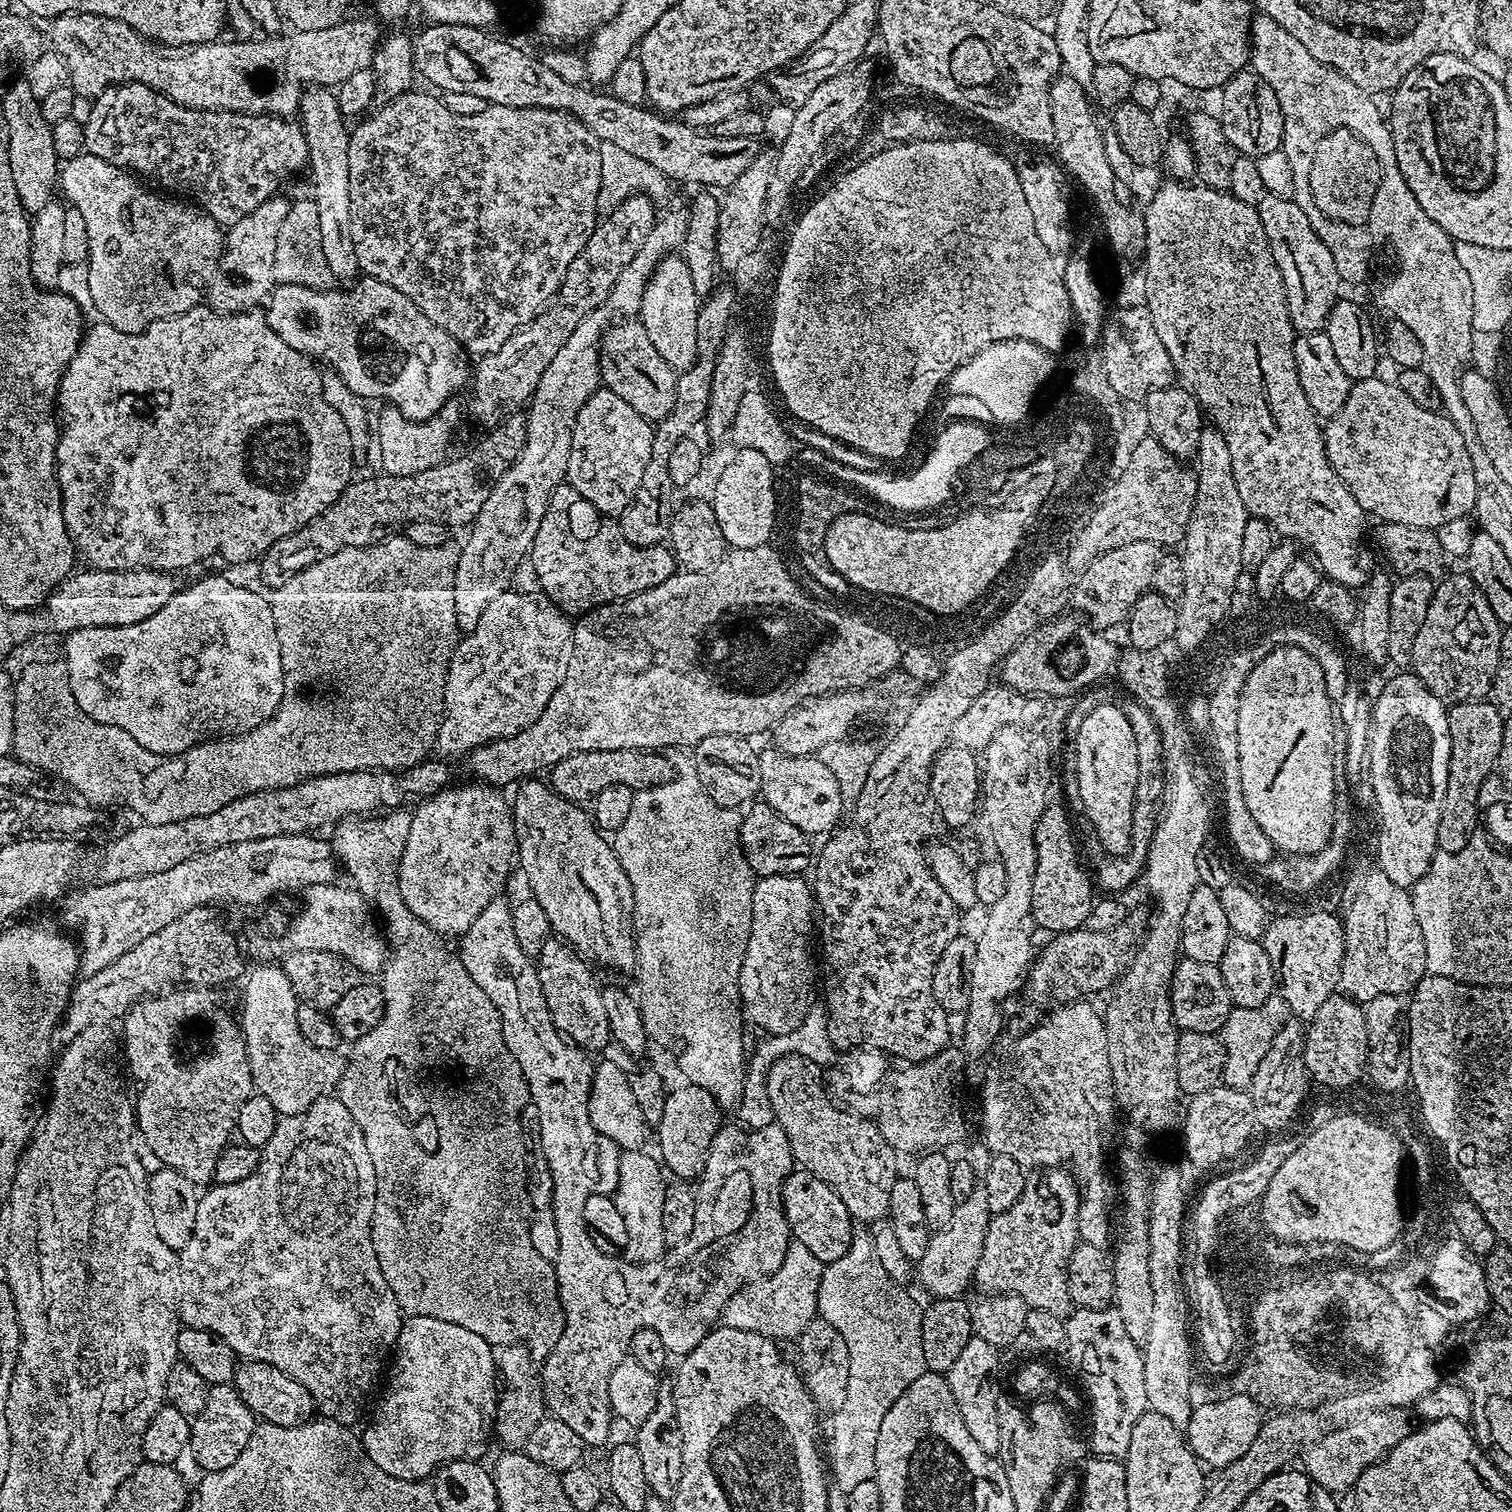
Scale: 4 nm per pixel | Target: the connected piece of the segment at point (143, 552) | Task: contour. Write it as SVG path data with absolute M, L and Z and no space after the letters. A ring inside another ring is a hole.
M197 306L186 313L173 319L160 319L154 321L148 328L140 333L122 333L105 322L97 322L92 328L85 331L74 358L68 363L64 376L60 380L60 388L56 391L56 408L58 409L58 420L62 425L60 430L60 441L56 444L56 481L60 487L60 498L64 502L64 521L66 530L72 539L72 545L81 557L89 560L91 567L97 572L129 572L132 568L149 568L155 572L170 572L180 574L183 568L192 568L211 556L220 555L222 559L229 560L232 564L240 564L243 560L255 561L264 555L264 551L274 542L294 534L299 528L305 528L316 516L320 516L329 508L342 494L342 490L353 479L354 467L352 465L350 434L347 433L346 424L338 416L338 411L330 406L323 398L321 369L309 357L304 356L294 346L286 346L278 334L268 324L268 317L263 311L253 310L251 312L239 312L237 316L224 316L220 312L207 306Z

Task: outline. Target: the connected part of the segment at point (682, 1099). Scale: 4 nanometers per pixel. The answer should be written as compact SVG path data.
M687 1082L681 1083L681 1085L681 1088L676 1088L673 1092L671 1089L664 1097L664 1109L658 1125L658 1131L660 1131L660 1152L658 1151L658 1156L662 1161L663 1167L671 1175L672 1172L676 1175L675 1179L677 1181L692 1182L704 1172L706 1158L710 1154L710 1142L714 1142L716 1132L722 1126L722 1120L720 1120L722 1109L720 1103L705 1088L700 1088L697 1084Z

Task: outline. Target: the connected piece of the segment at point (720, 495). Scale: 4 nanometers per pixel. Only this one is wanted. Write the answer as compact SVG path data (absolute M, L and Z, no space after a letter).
M743 447L720 472L716 480L716 497L710 503L718 518L718 526L722 526L722 534L732 548L753 548L769 543L773 538L772 531L776 528L776 472L773 461L766 458L757 448Z

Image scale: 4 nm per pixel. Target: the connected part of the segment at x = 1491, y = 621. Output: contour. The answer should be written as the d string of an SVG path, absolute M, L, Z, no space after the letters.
M1467 574L1449 575L1435 588L1440 592L1440 600L1435 600L1436 604L1430 602L1432 612L1426 610L1428 624L1422 622L1424 632L1418 630L1420 640L1413 640L1416 657L1411 660L1411 671L1420 668L1419 672L1428 676L1426 687L1433 690L1448 688L1456 683L1464 688L1473 684L1476 688L1487 689L1490 677L1498 666L1502 631L1500 619L1494 614L1491 602Z

